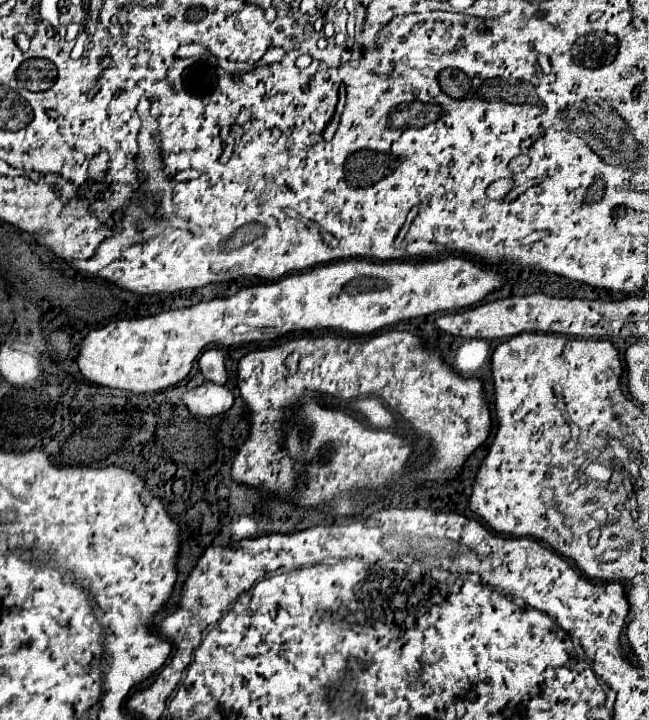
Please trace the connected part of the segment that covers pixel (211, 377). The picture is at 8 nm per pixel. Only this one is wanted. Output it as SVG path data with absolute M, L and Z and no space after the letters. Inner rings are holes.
M207 349L201 357L199 357L199 371L203 373L203 377L211 383L217 385L225 385L227 381L227 369L225 369L225 357L219 349Z

